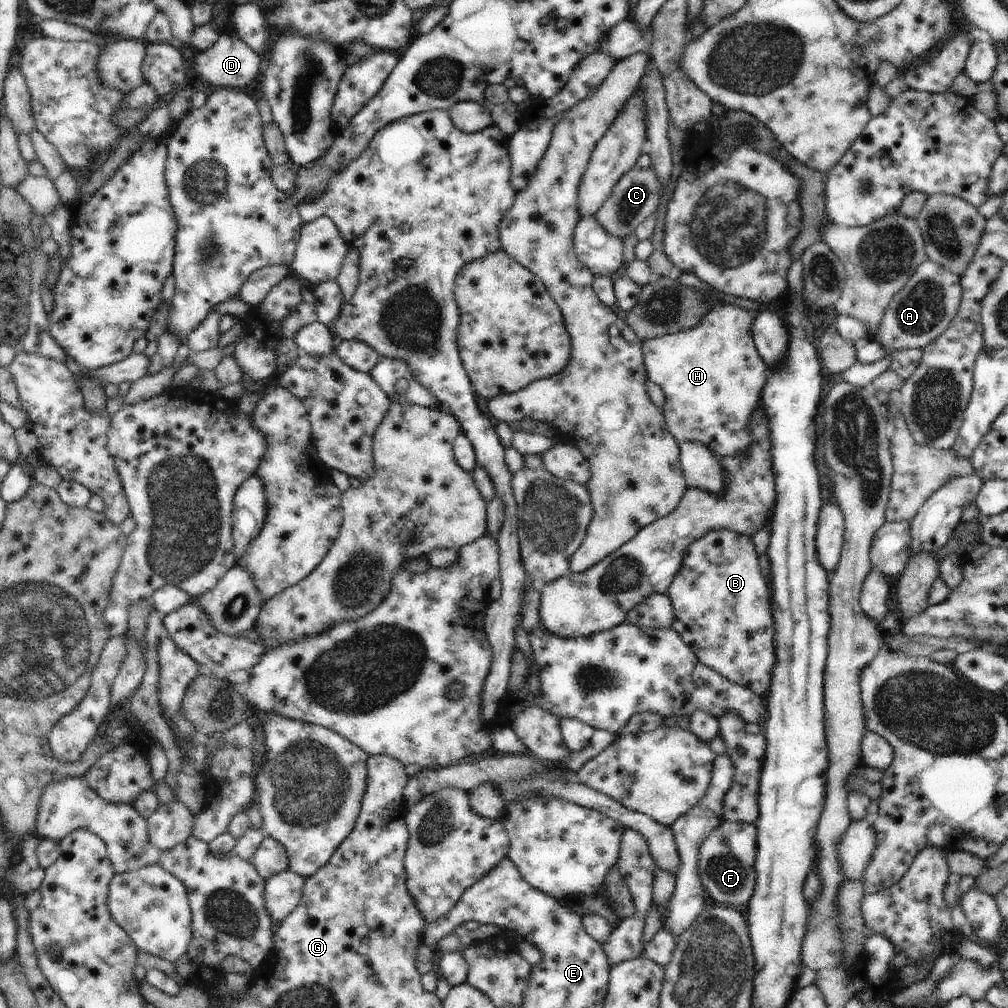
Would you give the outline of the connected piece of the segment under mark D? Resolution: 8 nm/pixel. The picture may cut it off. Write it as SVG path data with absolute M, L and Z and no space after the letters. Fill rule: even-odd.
M233 32L222 34L208 52L200 52L194 58L198 78L214 86L242 88L260 76L262 67L260 55Z

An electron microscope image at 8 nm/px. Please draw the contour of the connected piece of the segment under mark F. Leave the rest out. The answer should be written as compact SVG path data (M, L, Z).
M722 821L699 848L698 874L710 904L744 906L752 898L757 881L757 826L755 823Z

